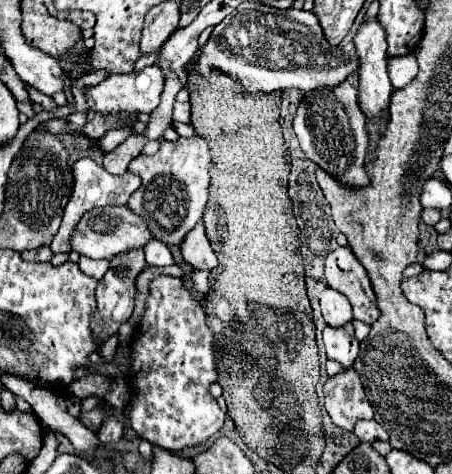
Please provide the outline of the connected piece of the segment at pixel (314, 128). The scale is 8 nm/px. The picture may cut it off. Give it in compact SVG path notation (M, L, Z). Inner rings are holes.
M349 77L349 81L343 81L343 85L337 85L337 89L323 87L307 93L293 121L293 129L303 153L333 179L353 189L369 187L371 183L369 175L365 173L365 157L369 151L367 117L357 101L357 85L357 77Z

